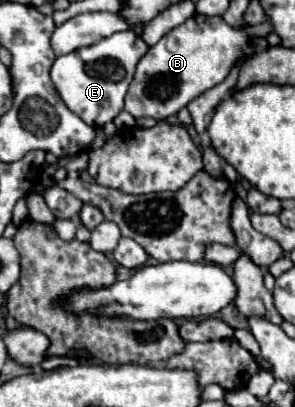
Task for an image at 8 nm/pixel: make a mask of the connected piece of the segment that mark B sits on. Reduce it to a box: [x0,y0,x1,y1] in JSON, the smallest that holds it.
[125,16,273,120]

